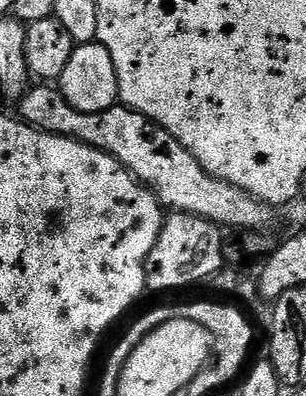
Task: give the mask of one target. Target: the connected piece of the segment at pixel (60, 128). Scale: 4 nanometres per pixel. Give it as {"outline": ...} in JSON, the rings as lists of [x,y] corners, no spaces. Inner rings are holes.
{"outline":[[[34,84],[21,95],[17,103],[21,121],[45,134],[55,134],[95,146],[100,152],[111,154],[129,174],[153,192],[163,207],[179,214],[195,214],[219,227],[234,226],[238,230],[262,230],[273,220],[275,211],[264,202],[228,184],[213,178],[162,126],[129,106],[116,104],[104,112],[80,112],[66,102],[61,89],[50,84]]]}

